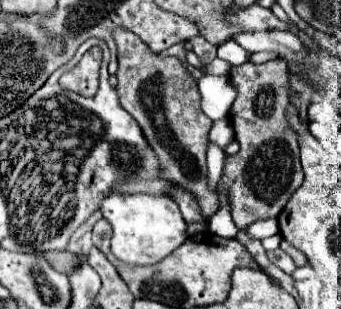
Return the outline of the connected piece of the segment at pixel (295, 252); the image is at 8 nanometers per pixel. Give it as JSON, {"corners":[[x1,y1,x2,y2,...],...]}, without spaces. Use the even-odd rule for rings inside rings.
{"corners":[[281,241,281,249,295,261,295,265,297,267,303,267,303,265,307,265,307,257,299,251,299,249,295,249,288,241]]}

